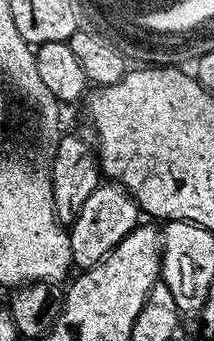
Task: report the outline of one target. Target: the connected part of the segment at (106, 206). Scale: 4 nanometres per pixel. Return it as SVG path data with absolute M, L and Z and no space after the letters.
M105 180L93 193L86 198L86 204L82 211L76 213L76 217L70 223L68 238L70 239L70 251L72 252L72 263L77 270L92 269L100 261L105 261L141 224L142 214L139 205L128 194L127 189L121 187L115 181Z

